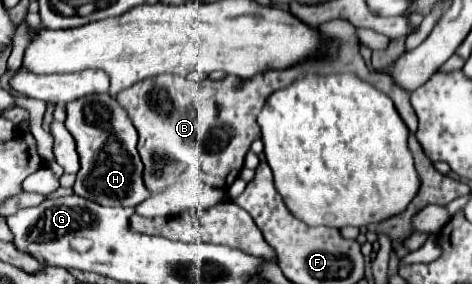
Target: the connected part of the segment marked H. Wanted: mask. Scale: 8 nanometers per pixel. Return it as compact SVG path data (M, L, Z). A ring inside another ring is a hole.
M105 93L105 95L85 95L85 99L77 99L77 101L67 103L65 111L67 111L65 127L73 135L73 139L77 143L77 153L79 153L79 159L81 159L81 169L77 173L77 181L73 185L73 191L77 195L89 199L89 201L109 205L109 207L135 207L141 201L145 201L151 193L145 189L143 179L141 179L143 163L141 163L139 153L135 149L137 131L135 131L131 119L127 117L127 111L117 103L117 99L111 97L109 93Z

